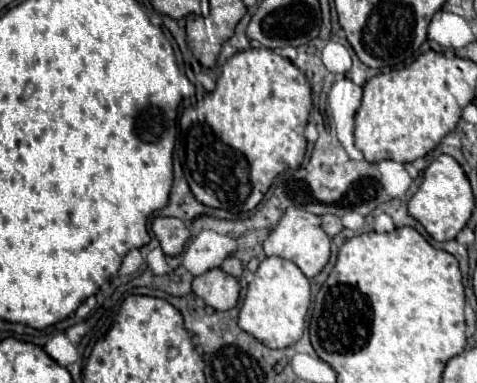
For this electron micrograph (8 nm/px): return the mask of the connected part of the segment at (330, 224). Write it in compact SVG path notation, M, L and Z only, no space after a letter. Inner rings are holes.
M325 214L325 216L321 216L321 220L323 220L323 230L325 230L331 238L343 230L341 218L337 218L337 216L333 216L333 214Z

